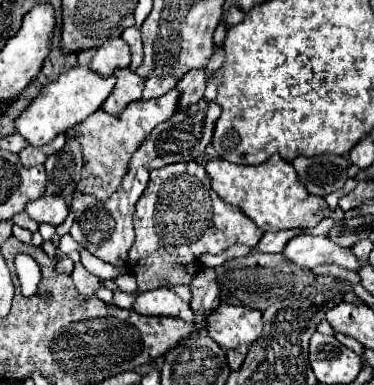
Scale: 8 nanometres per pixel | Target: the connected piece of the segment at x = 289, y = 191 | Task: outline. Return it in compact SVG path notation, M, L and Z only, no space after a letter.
M279 155L261 163L261 165L235 165L225 159L215 159L205 165L211 189L229 205L239 207L261 231L281 231L293 227L315 227L323 217L329 217L331 211L325 199L317 199L305 191L299 183L297 173L289 161L283 161Z

